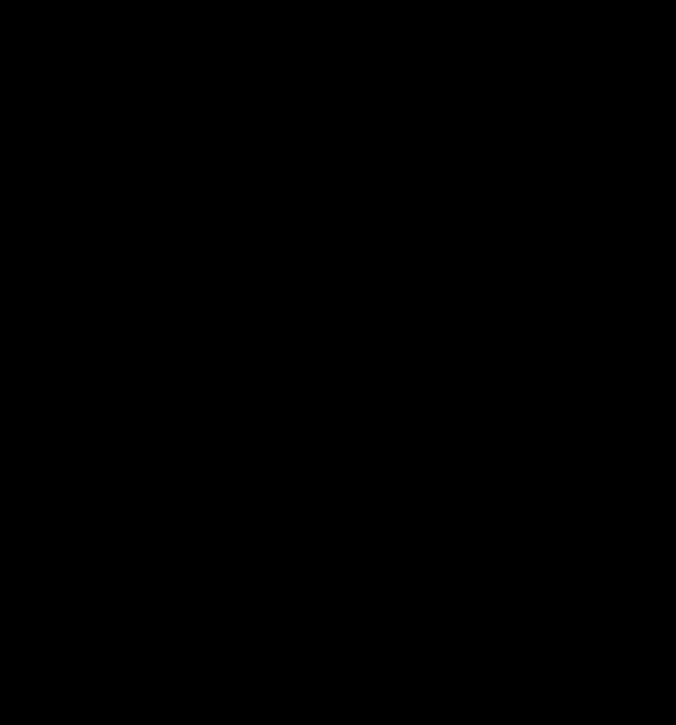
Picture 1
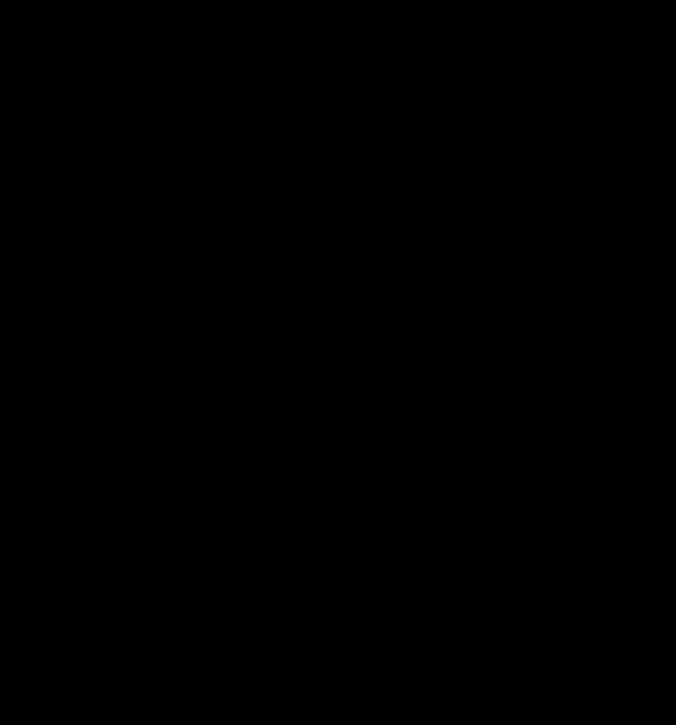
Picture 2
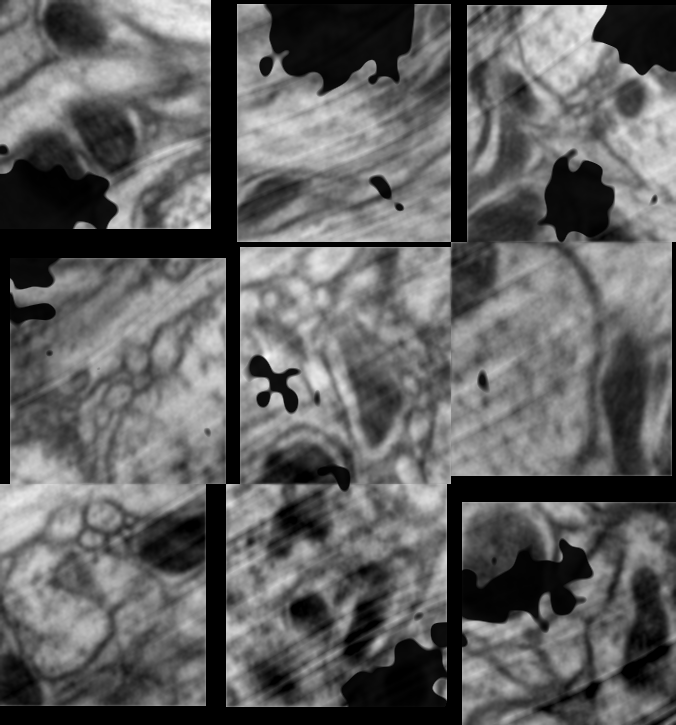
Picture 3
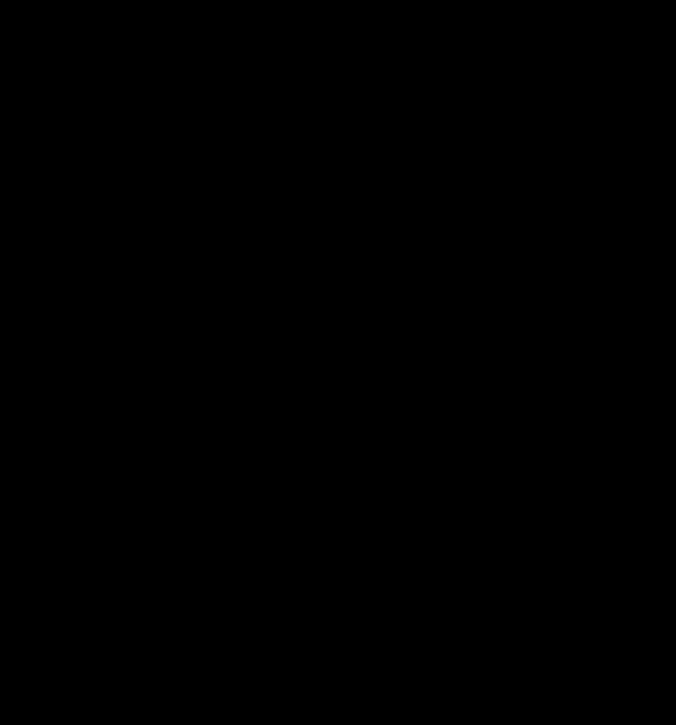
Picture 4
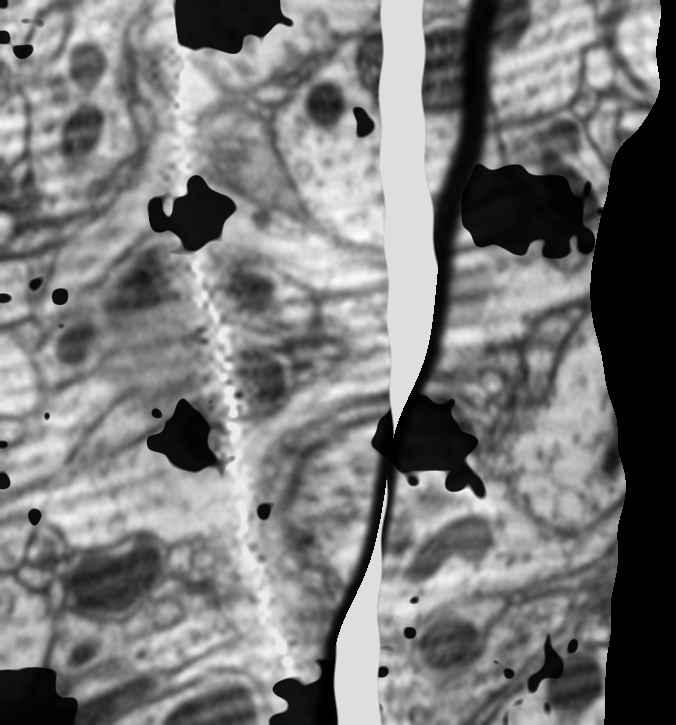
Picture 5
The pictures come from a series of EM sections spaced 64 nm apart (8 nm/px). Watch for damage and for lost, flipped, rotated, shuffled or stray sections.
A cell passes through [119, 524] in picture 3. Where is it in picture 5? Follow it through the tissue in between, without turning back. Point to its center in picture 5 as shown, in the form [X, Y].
[45, 548]

